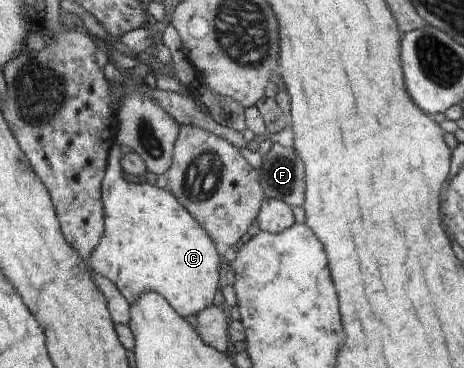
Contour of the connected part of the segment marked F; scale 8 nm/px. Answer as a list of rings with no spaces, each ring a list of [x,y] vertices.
[[[273,143],[269,152],[262,157],[262,165],[257,172],[265,198],[280,200],[290,207],[301,206],[305,202],[305,174],[303,162],[299,162],[295,150]]]

